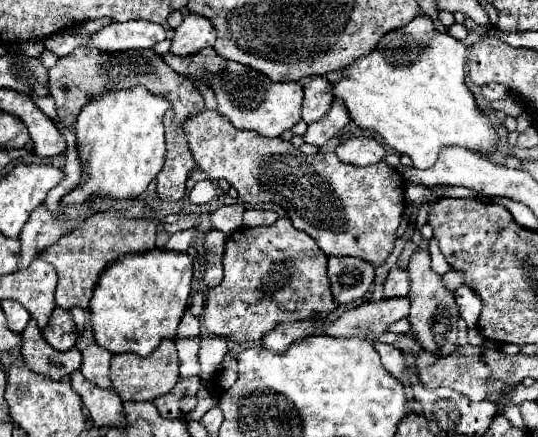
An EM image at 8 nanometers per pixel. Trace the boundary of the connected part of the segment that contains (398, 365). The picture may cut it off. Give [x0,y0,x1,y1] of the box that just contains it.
[373,341,413,399]

